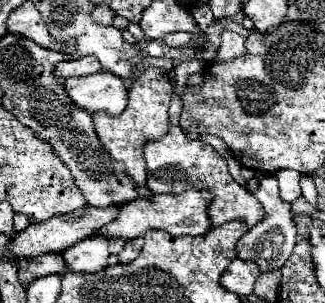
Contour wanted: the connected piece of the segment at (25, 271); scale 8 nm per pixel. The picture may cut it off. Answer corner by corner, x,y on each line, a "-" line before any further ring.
45,253
45,255
37,255
37,257
29,257
29,259
19,259
17,263
17,275
19,275
19,283
23,287
27,287
31,281
45,277
45,275
61,275
67,271
67,265
63,261
63,255
59,253

